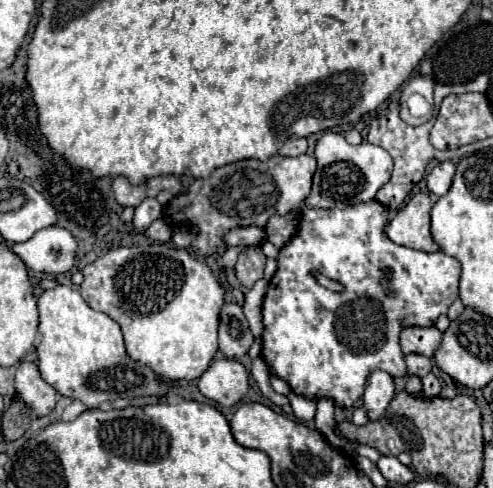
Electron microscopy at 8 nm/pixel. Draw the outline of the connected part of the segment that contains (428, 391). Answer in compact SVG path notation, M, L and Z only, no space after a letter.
M427 374L425 378L423 378L423 394L427 396L427 398L433 398L433 396L437 396L441 392L441 382L433 376L433 374Z

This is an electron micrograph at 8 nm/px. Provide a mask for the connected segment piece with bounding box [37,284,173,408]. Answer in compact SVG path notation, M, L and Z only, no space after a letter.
M57 284L37 298L39 308L39 344L37 368L47 384L63 396L81 400L87 408L101 402L135 396L165 396L173 384L163 384L147 366L127 356L121 328L105 312L87 306L73 286Z

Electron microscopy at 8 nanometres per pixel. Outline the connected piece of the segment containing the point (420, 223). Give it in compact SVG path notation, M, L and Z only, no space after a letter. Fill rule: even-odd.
M415 194L389 222L387 236L401 246L409 246L423 252L437 252L439 246L431 238L431 200L427 194Z

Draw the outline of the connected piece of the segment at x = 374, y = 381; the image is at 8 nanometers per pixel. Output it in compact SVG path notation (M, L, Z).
M377 370L367 378L363 408L367 410L369 420L381 420L385 416L385 410L393 400L393 390L395 390L393 378L387 372Z

